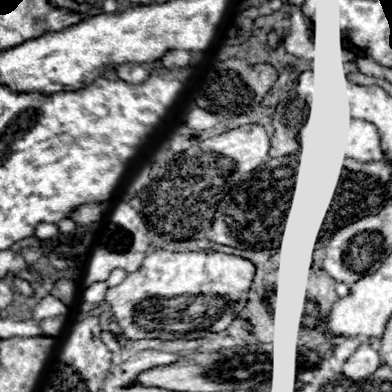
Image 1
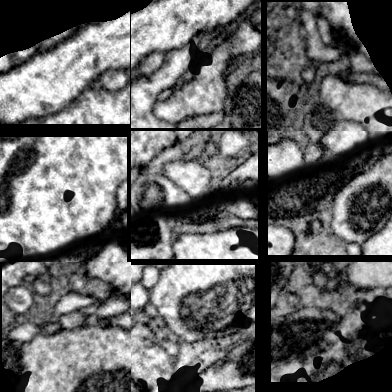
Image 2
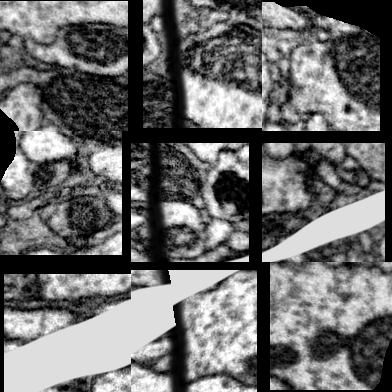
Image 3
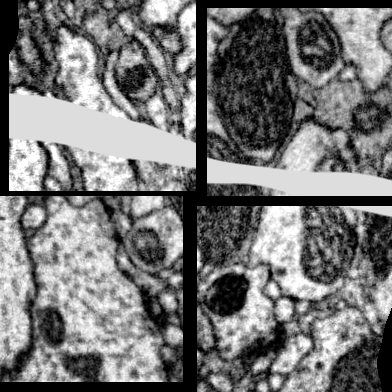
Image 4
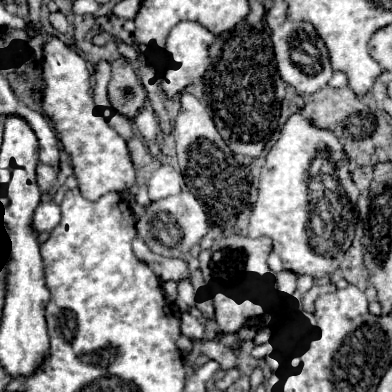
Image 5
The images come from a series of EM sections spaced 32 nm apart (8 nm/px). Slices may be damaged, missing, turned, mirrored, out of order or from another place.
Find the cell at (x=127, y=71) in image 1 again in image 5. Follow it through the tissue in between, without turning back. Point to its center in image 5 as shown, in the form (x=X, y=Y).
(x=47, y=217)

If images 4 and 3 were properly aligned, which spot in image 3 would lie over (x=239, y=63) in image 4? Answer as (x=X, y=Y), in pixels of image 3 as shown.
(x=85, y=121)

